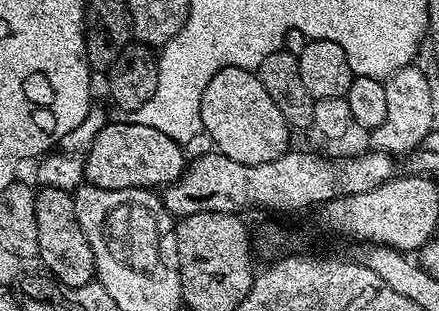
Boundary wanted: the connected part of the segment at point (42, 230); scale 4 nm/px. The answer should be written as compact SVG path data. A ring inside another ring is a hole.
M54 186L37 188L34 215L38 215L39 260L44 261L51 276L68 287L89 284L96 275L94 251L90 251L90 243L75 219L72 193Z

